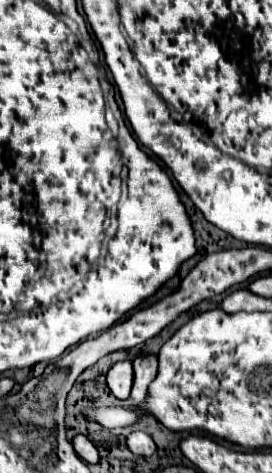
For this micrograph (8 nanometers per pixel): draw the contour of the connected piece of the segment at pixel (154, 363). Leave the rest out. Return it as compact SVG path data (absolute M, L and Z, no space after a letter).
M140 354L132 360L132 366L134 366L134 384L132 384L130 398L138 404L146 398L148 384L154 380L154 376L158 372L158 360L152 354L148 354L148 356Z

